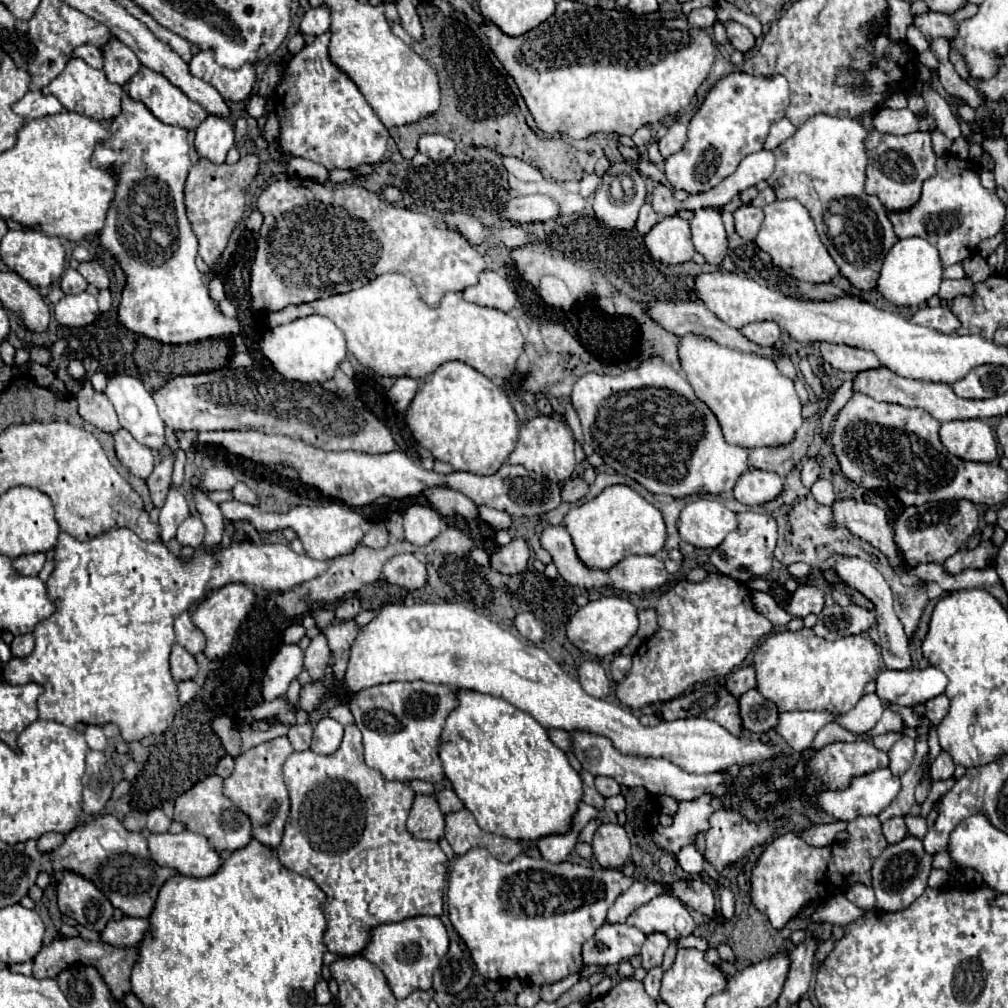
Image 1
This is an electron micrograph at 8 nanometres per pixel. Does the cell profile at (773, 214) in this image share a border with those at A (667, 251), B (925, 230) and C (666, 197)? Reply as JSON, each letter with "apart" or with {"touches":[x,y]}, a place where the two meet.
{"A":"apart","B":"apart","C":"apart"}

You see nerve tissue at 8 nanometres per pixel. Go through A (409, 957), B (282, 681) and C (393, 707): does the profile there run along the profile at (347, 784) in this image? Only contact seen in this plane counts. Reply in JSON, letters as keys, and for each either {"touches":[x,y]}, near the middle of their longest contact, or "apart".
{"A":{"touches":[392,923]},"B":"apart","C":{"touches":[371,766]}}

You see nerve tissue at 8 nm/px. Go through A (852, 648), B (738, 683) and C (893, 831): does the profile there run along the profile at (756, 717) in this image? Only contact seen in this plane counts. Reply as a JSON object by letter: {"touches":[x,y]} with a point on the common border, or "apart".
{"A":{"touches":[768,699]},"B":{"touches":[745,692]},"C":"apart"}

